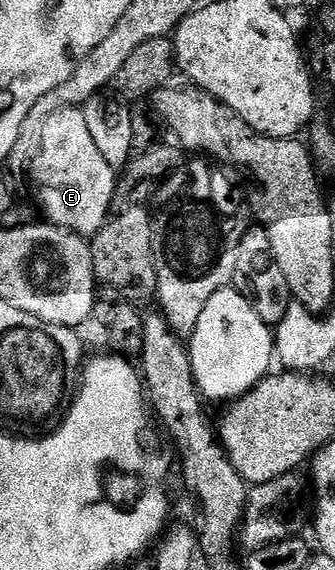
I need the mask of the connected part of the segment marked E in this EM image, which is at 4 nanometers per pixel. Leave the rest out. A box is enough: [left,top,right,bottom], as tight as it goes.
[30,108,115,236]

